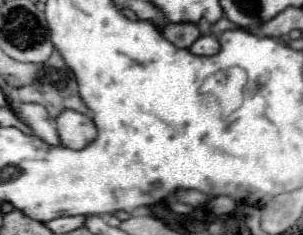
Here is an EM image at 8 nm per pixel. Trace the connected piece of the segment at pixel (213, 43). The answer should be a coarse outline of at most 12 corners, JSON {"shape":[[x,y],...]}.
{"shape":[[200,36],[190,46],[196,56],[214,56],[220,52],[218,38]]}

